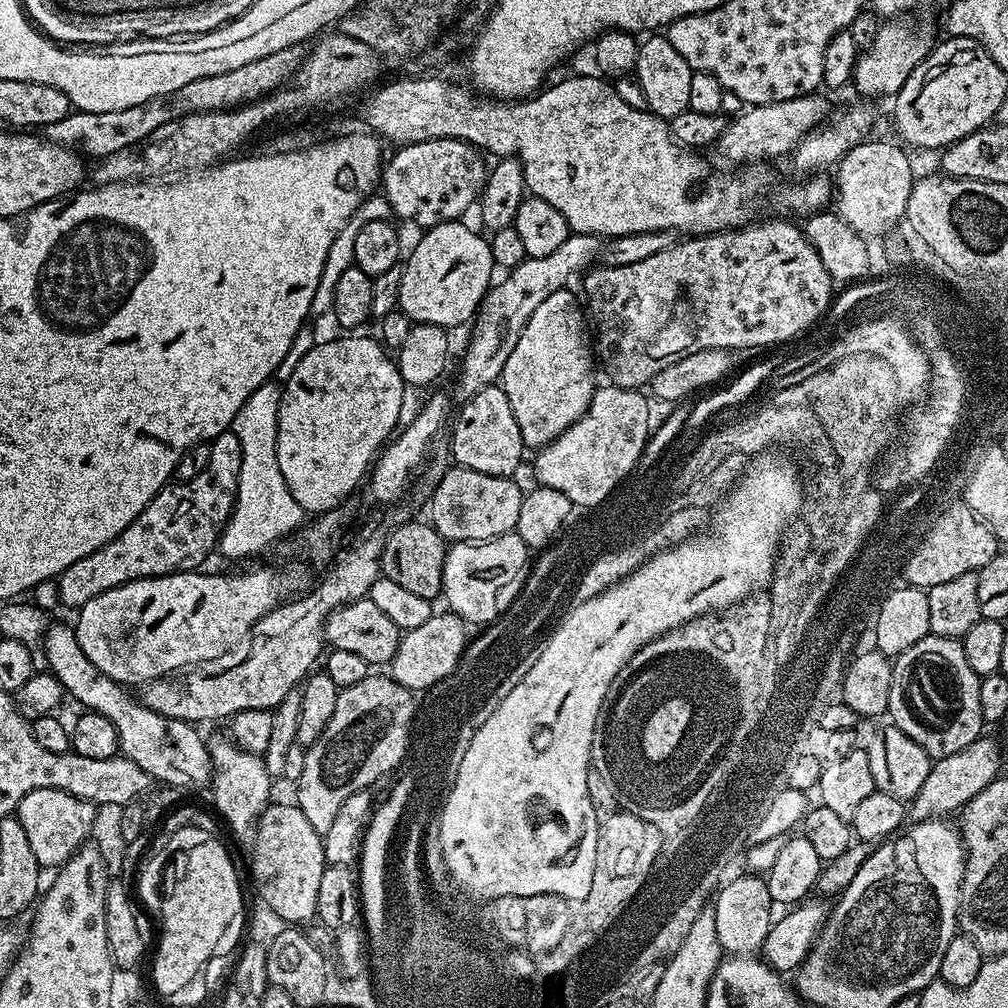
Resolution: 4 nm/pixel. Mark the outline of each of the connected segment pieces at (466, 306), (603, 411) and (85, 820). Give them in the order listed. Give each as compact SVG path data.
M447 220L445 224L427 229L421 236L424 237L413 246L409 256L407 253L402 264L404 273L400 287L399 311L407 314L417 324L433 324L445 330L453 330L452 328L466 323L468 319L469 323L477 315L493 283L494 265L491 243L485 237L483 240L474 229L467 228L460 220Z
M615 386L597 387L592 395L592 401L588 409L576 422L565 430L556 440L551 440L535 453L536 456L536 480L541 488L562 490L566 498L570 498L573 504L579 500L584 504L592 504L592 501L600 500L612 484L619 480L620 476L626 478L636 471L636 464L643 453L645 444L650 437L648 428L648 400L649 397L643 391L635 388L617 388Z
M43 788L30 790L30 794L22 798L14 815L18 822L22 822L22 830L26 830L26 839L34 849L34 858L38 858L41 869L56 870L89 843L88 835L96 824L96 812L97 805L74 794L66 794L66 790Z

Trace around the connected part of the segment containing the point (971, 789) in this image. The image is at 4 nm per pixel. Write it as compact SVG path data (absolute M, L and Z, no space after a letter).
M988 734L981 735L980 739L975 740L970 746L958 750L958 754L939 757L933 763L930 774L926 774L922 790L918 790L918 794L910 801L911 819L919 822L948 818L959 813L970 798L999 777L1001 762L1000 744L996 740L991 740Z

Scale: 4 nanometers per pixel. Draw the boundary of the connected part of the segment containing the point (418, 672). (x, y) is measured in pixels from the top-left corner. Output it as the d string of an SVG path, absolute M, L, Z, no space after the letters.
M451 610L437 611L422 626L407 629L390 665L390 675L413 694L423 693L439 680L444 680L459 664L466 647L466 621Z

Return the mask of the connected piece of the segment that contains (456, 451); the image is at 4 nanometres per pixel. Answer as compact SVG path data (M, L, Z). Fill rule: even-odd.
M493 386L478 390L474 398L459 405L456 425L452 428L452 456L461 468L478 470L491 476L511 477L520 468L520 459L526 453L526 445L510 410L510 398L506 398L503 387Z

